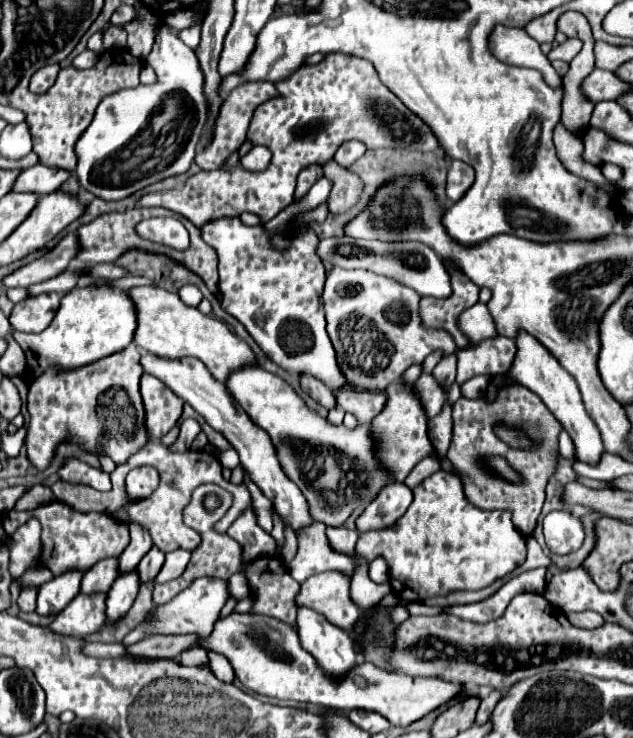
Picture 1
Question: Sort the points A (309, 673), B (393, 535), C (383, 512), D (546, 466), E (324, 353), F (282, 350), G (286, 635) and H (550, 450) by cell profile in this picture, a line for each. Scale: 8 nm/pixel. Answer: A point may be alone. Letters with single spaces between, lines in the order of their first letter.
A G
B
C
D H
E F

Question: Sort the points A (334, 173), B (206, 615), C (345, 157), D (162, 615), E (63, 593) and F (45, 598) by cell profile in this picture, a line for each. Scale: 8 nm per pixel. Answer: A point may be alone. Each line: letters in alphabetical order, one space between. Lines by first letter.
A
B D
C
E F

